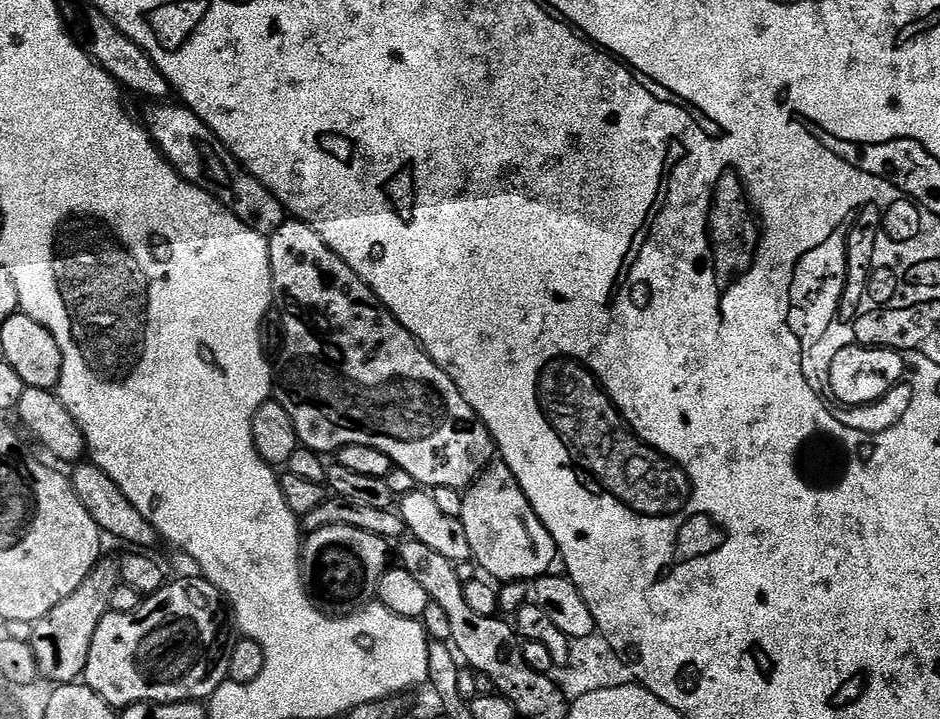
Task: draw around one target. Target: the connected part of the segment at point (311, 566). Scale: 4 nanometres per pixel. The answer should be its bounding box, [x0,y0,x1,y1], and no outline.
[300,526,390,616]

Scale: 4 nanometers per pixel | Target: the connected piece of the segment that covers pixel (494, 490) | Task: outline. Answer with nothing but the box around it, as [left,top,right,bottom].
[459,462,558,581]

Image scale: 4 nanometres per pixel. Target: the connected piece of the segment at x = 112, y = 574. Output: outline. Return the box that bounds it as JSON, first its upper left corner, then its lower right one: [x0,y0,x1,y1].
[30,558,120,685]

